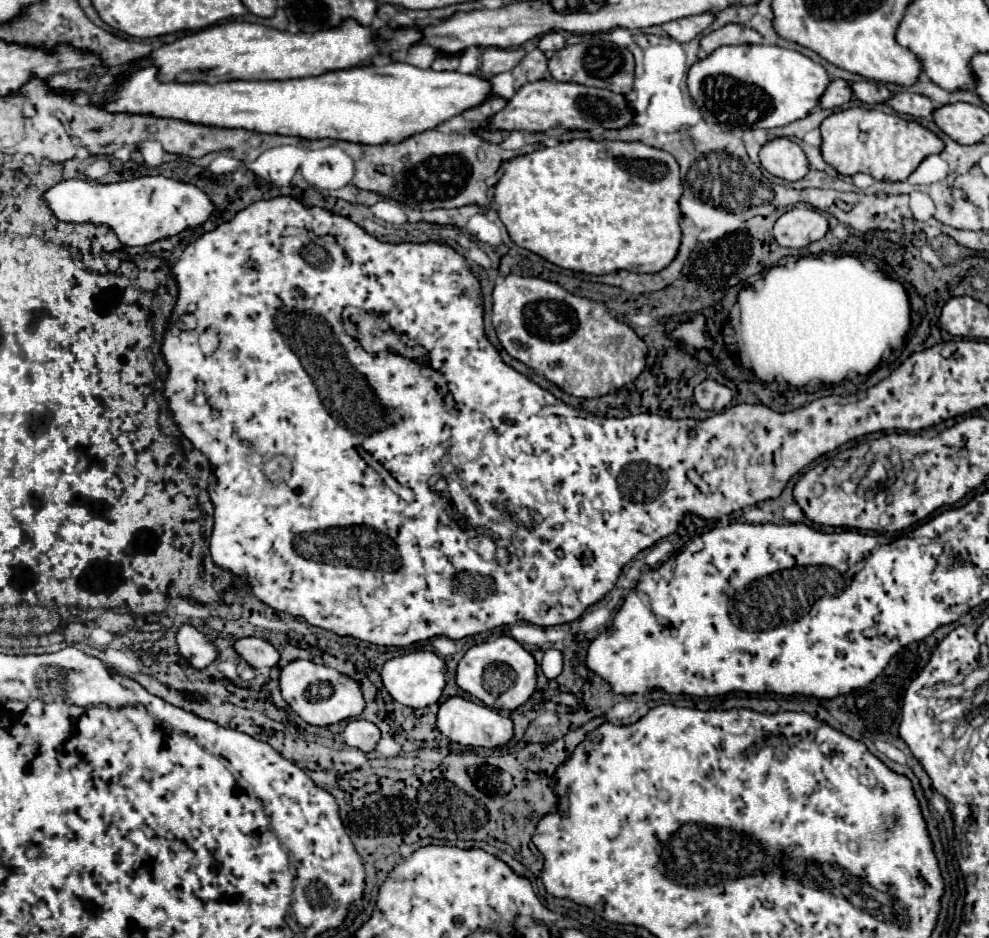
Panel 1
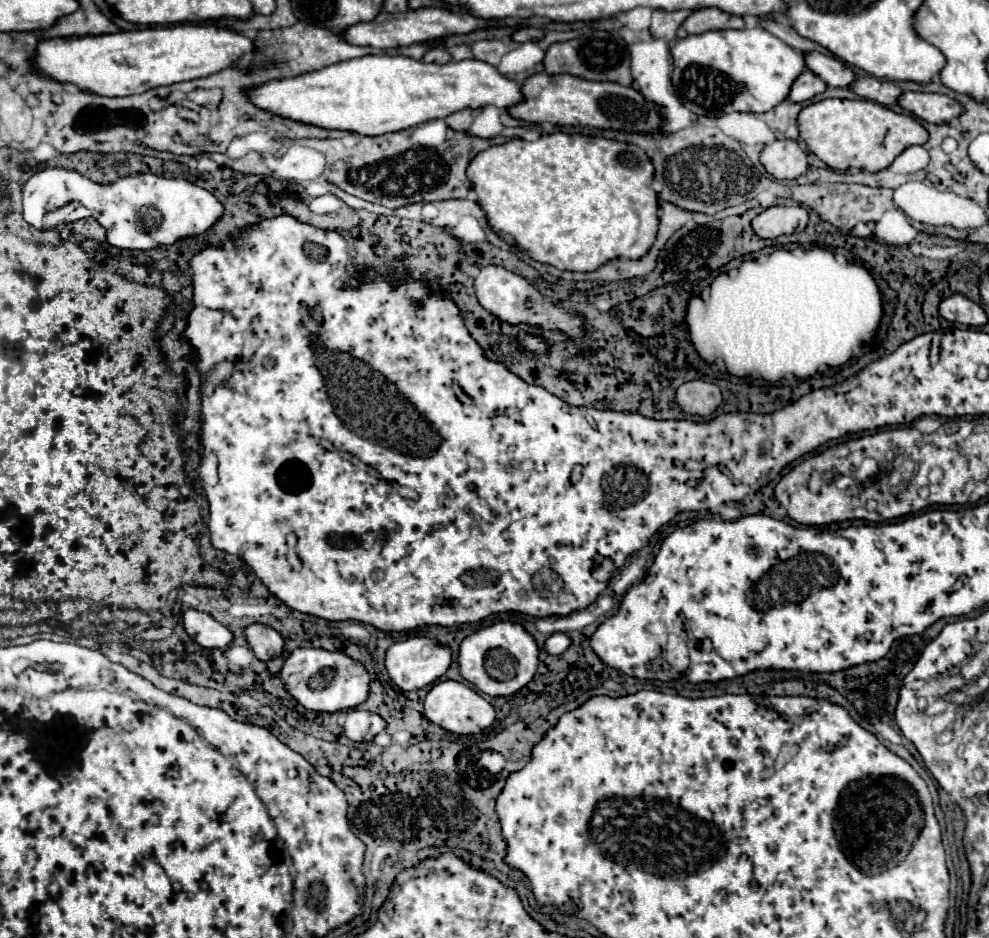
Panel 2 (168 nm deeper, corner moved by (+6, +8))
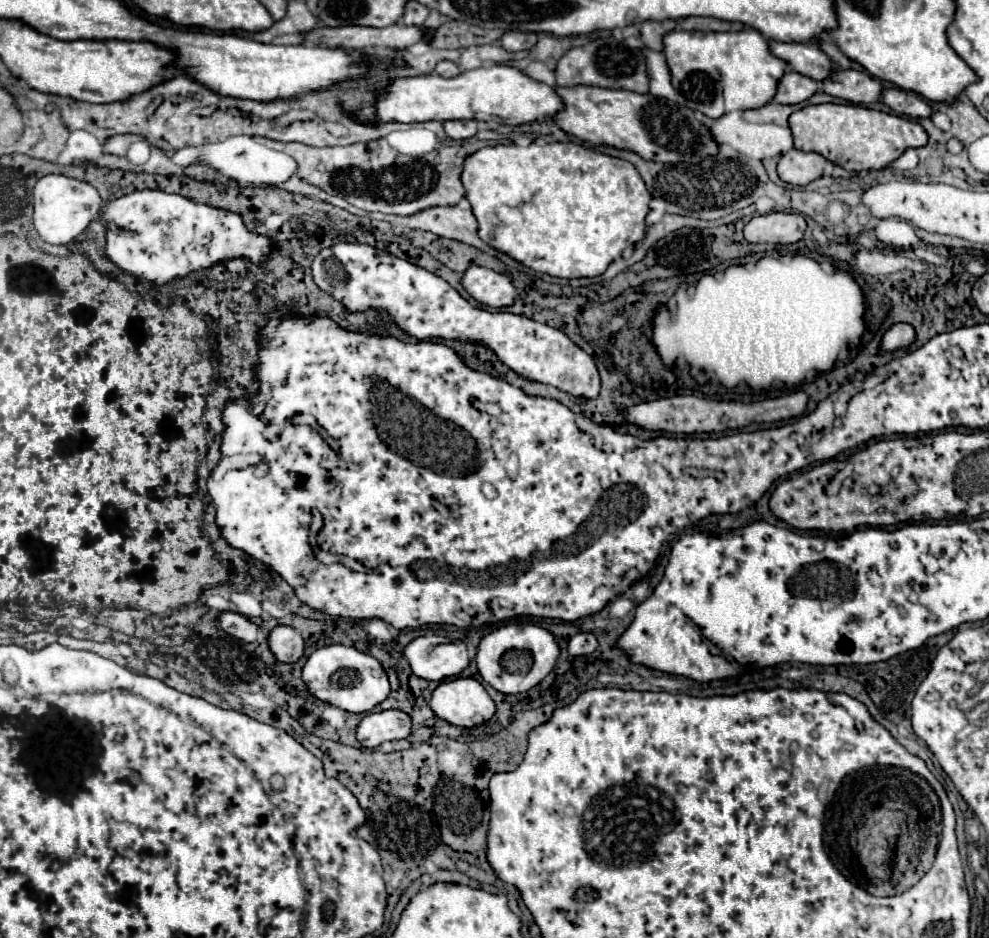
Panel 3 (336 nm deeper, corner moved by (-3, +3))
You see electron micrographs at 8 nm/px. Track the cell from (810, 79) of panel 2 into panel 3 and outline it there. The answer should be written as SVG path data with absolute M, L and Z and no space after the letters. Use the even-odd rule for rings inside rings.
M790 69L786 73L786 77L782 77L782 81L780 81L774 101L782 103L782 105L796 105L796 103L810 99L814 93L818 93L818 83L806 75L800 75Z

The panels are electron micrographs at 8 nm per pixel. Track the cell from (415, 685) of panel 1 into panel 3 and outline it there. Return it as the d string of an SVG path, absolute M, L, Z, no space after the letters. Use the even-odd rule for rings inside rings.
M424 635L406 645L404 657L412 673L426 681L442 681L448 677L458 677L470 663L466 645L446 643L448 639L438 635Z

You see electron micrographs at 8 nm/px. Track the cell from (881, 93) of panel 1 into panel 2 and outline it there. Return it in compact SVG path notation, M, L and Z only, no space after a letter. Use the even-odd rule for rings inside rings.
M803 52L803 56L807 70L817 74L829 86L847 88L855 80L853 70L833 56L825 56L821 52Z

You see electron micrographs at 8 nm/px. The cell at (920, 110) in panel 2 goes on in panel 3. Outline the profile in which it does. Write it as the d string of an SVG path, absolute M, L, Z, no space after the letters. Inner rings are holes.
M884 89L882 101L894 109L896 113L904 113L908 117L932 117L932 107L920 99L914 91L904 91L904 89Z

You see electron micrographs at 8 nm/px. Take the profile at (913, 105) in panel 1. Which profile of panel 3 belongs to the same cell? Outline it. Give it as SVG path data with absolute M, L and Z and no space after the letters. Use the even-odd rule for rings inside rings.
M836 69L836 73L822 81L822 85L828 95L846 99L850 103L874 103L880 101L884 93L884 85L878 79L854 69Z

